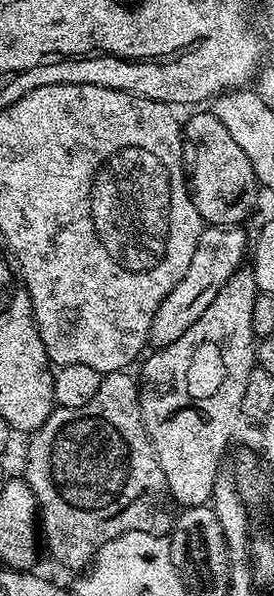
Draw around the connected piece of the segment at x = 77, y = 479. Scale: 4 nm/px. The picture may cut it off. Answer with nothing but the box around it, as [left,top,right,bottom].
[23,371,175,570]

